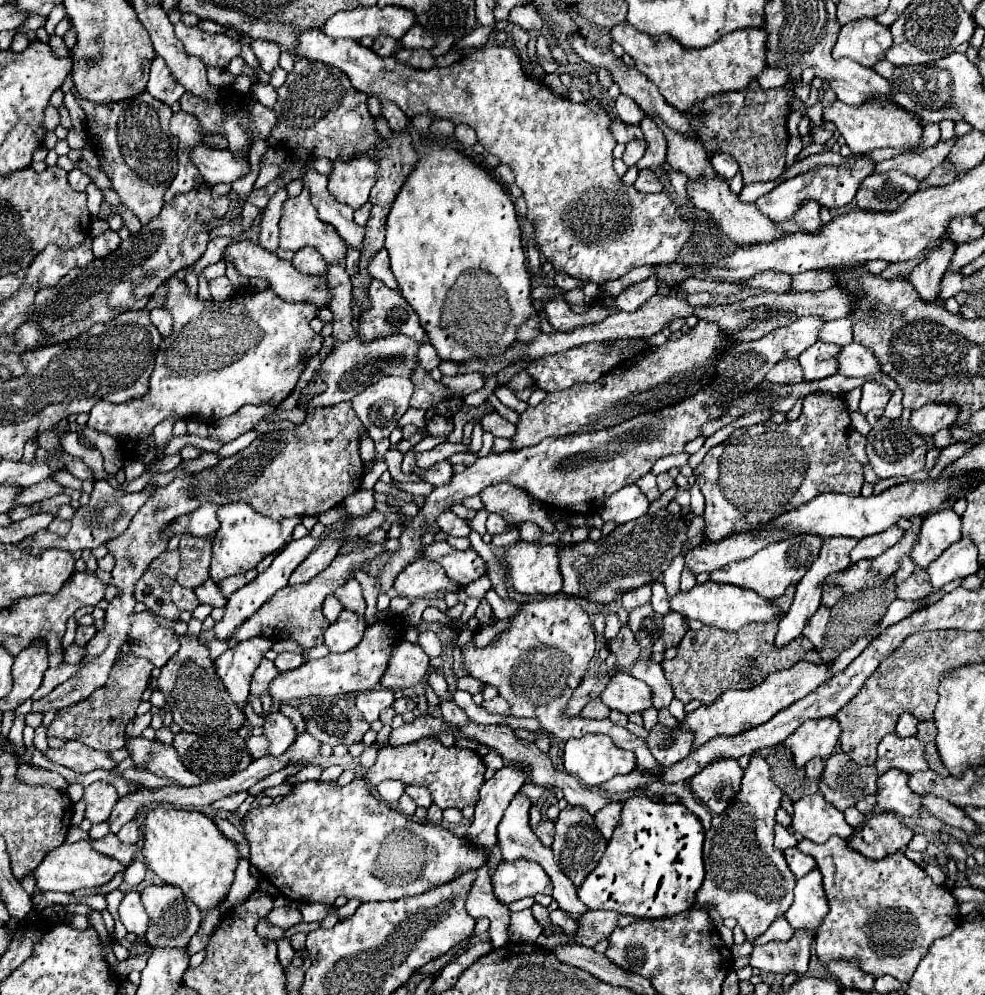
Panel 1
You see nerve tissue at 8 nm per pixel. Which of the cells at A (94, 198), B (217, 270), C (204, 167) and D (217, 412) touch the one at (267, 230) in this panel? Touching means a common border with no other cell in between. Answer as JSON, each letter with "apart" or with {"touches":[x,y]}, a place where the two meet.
{"A":"apart","B":"apart","C":"apart","D":"apart"}

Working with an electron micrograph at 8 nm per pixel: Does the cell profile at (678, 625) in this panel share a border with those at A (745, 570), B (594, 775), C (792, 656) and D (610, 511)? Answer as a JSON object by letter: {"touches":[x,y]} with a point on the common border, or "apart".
{"A":"apart","B":"apart","C":{"touches":[682,637]},"D":"apart"}

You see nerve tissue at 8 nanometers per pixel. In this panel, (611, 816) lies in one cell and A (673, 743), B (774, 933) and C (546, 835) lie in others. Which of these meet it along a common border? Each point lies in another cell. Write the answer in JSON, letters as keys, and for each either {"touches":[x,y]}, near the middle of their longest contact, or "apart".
{"A":"apart","B":"apart","C":"apart"}

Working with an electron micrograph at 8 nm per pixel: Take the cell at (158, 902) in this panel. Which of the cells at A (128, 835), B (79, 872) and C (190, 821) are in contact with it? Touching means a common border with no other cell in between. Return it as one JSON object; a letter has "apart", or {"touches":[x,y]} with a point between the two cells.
{"A":"apart","B":"apart","C":{"touches":[185,895]}}

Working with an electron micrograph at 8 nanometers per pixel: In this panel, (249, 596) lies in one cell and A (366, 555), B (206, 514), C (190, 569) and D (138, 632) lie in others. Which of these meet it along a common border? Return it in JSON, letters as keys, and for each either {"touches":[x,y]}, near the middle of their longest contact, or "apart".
{"A":{"touches":[259,608]},"B":"apart","C":"apart","D":"apart"}

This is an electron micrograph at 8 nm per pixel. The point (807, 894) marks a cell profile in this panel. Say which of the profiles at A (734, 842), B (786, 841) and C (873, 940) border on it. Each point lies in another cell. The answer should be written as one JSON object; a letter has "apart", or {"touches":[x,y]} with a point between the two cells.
{"A":{"touches":[793,897]},"B":"apart","C":{"touches":[827,899]}}

